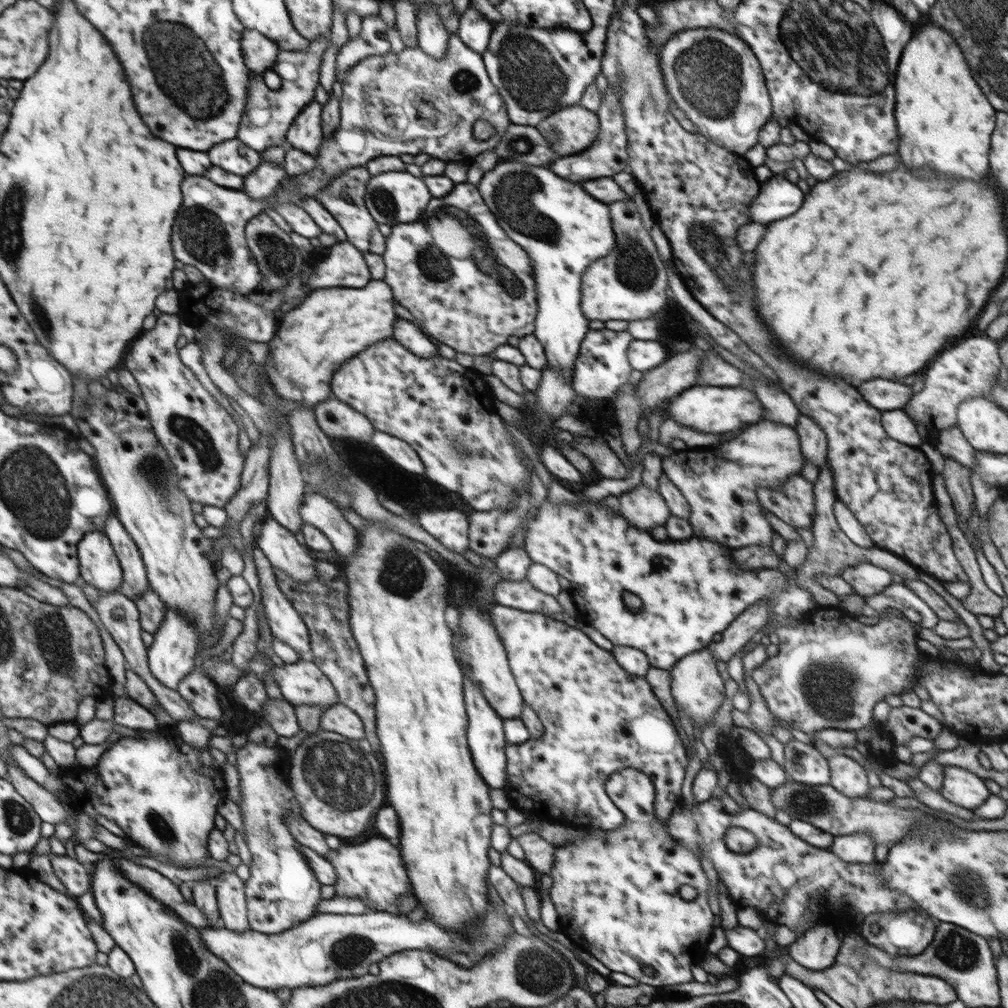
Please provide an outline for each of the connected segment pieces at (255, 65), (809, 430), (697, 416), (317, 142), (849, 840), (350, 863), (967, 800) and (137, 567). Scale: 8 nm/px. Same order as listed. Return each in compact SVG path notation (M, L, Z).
M250 29L243 33L242 49L246 66L257 75L264 75L266 71L274 68L274 62L280 51L273 40L267 39L257 30Z
M806 416L798 418L796 432L799 436L799 448L805 462L812 462L820 471L827 462L827 438L820 426Z
M694 386L684 390L665 403L665 418L671 418L678 424L689 426L700 432L730 432L736 428L746 428L762 418L762 408L756 396L744 388L718 388L718 386Z
M316 101L306 105L288 129L287 142L294 148L316 156L325 148L322 125L322 106Z
M856 832L834 836L829 849L846 862L868 864L875 861L875 845L871 834Z
M384 837L368 839L360 844L342 844L338 849L330 849L327 859L334 866L337 879L335 892L342 898L361 898L370 911L384 911L401 914L399 898L410 888L408 871L402 860L398 844Z
M945 765L944 780L939 793L948 802L971 811L991 795L983 778L965 768L948 765Z
M111 514L107 518L104 534L111 539L115 554L123 568L123 583L117 592L128 599L136 599L136 597L144 595L150 586L150 579L147 577L142 552L139 551L134 539L128 534L127 529L116 515Z

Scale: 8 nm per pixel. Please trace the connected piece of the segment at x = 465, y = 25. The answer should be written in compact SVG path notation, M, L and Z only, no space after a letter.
M468 7L459 17L458 35L466 46L482 54L491 39L494 24L474 7Z

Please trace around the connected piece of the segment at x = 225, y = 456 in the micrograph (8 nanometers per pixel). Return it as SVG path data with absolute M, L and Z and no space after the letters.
M161 314L152 330L144 331L132 358L124 361L124 368L129 370L138 381L141 394L146 401L149 419L154 434L161 445L168 451L172 465L177 470L180 488L191 502L201 502L205 506L226 506L236 496L242 485L244 457L238 450L238 432L240 427L234 417L208 392L198 377L180 360L176 340L180 336L180 321L177 316Z

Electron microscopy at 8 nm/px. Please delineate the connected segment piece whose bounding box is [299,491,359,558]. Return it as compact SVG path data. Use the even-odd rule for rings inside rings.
M306 491L299 507L303 522L321 530L338 554L347 558L356 555L359 534L337 505L325 496Z

